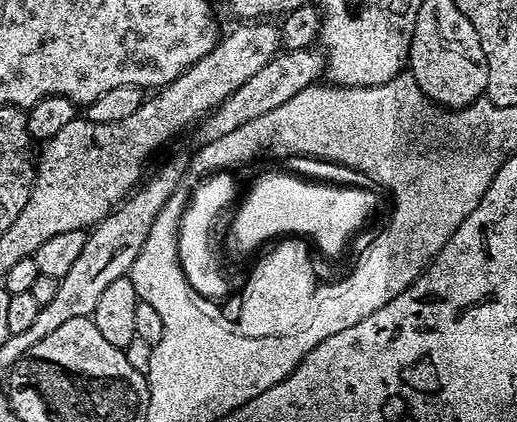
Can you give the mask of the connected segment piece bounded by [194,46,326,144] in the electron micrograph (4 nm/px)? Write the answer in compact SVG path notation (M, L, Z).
M313 46L302 50L281 51L258 74L254 74L234 94L230 94L223 100L219 107L212 109L195 125L197 141L200 144L209 144L222 134L230 134L230 130L238 130L246 122L254 122L254 118L262 118L262 114L270 114L270 110L275 110L277 106L282 106L282 102L290 102L294 94L306 90L311 84L317 83L325 75L326 56L319 47Z

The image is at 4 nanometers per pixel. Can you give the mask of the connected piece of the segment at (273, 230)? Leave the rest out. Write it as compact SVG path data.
M272 172L260 177L243 200L230 226L230 238L236 249L250 252L270 239L304 237L316 242L326 255L334 256L345 248L375 206L376 198L368 190L314 184L290 174Z

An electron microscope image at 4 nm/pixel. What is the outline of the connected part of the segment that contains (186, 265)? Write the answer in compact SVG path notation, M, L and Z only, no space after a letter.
M226 170L213 173L195 185L189 195L188 205L184 210L183 217L180 219L179 262L191 288L195 290L200 299L205 301L220 300L228 294L228 280L214 256L211 240L212 230L220 212L230 205L236 196L236 182L232 175L234 174Z

